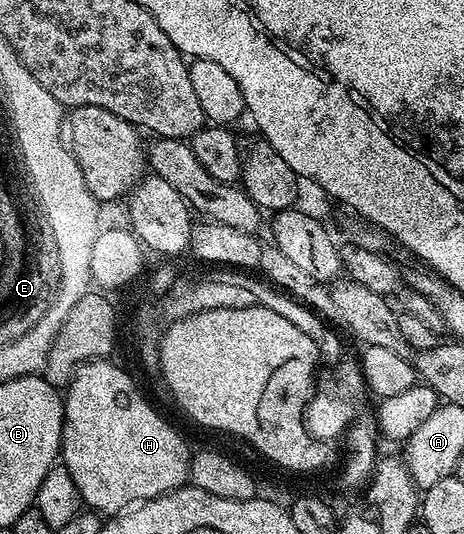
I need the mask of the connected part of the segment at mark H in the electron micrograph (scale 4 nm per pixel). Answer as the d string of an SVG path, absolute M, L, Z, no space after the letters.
M92 359L77 367L63 392L64 428L60 442L62 466L74 477L85 508L104 517L115 517L141 501L156 499L167 491L177 491L189 482L188 443L144 400L136 383L108 359Z

